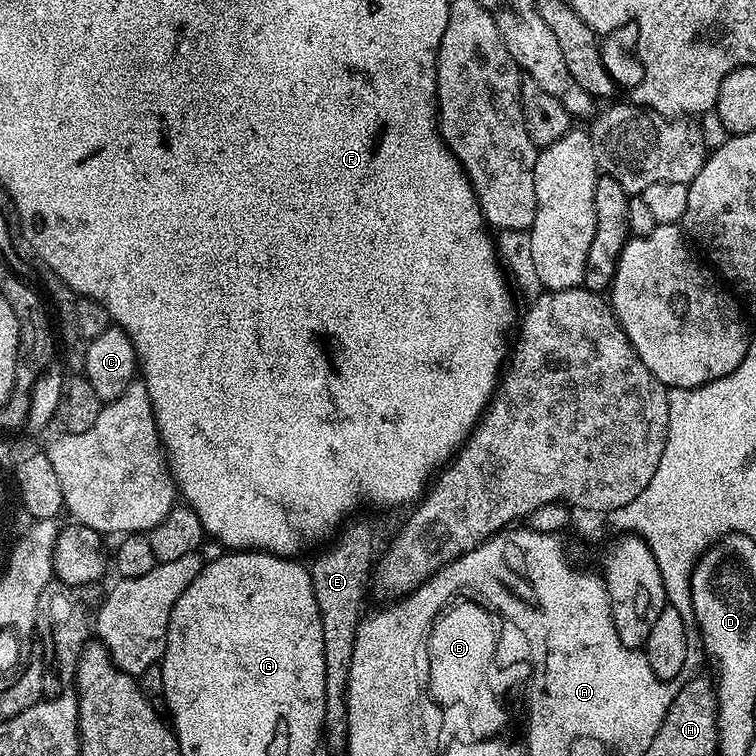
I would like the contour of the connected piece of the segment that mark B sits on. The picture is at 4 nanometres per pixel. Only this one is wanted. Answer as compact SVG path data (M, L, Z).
M453 603L432 625L432 633L429 636L431 696L439 701L455 702L475 697L475 692L485 687L486 673L493 667L497 635L497 621L484 604Z

